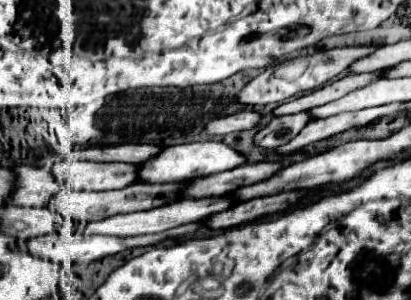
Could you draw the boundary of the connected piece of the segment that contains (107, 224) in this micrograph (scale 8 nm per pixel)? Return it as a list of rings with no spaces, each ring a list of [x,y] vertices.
[[[206,197],[206,199],[180,199],[180,201],[172,201],[166,203],[162,207],[154,207],[154,209],[146,209],[146,211],[136,211],[136,213],[122,213],[122,215],[112,215],[106,217],[102,221],[90,221],[84,227],[84,233],[88,235],[116,235],[116,237],[132,237],[132,235],[144,235],[144,233],[162,233],[168,231],[172,227],[180,227],[186,223],[198,223],[202,219],[206,219],[208,215],[220,213],[230,209],[234,203],[228,197]]]

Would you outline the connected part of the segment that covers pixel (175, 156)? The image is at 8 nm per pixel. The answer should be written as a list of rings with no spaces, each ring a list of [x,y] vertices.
[[[218,141],[172,145],[172,147],[162,149],[154,159],[148,159],[146,163],[140,165],[142,167],[140,183],[180,183],[180,181],[188,181],[194,177],[202,177],[202,175],[228,171],[242,163],[246,163],[246,159],[240,153],[236,153],[234,149],[230,149],[228,145],[218,143]]]

